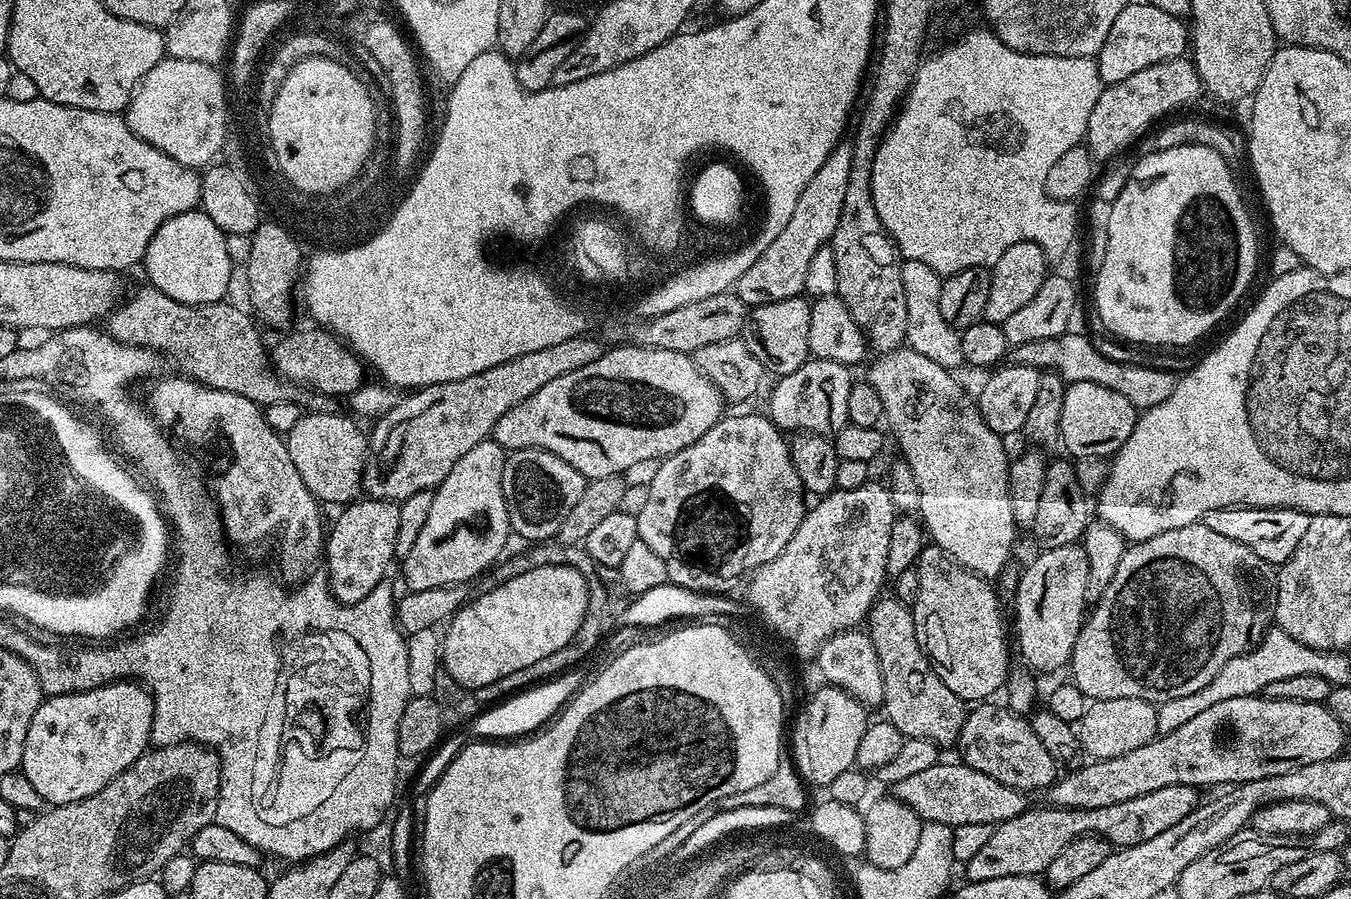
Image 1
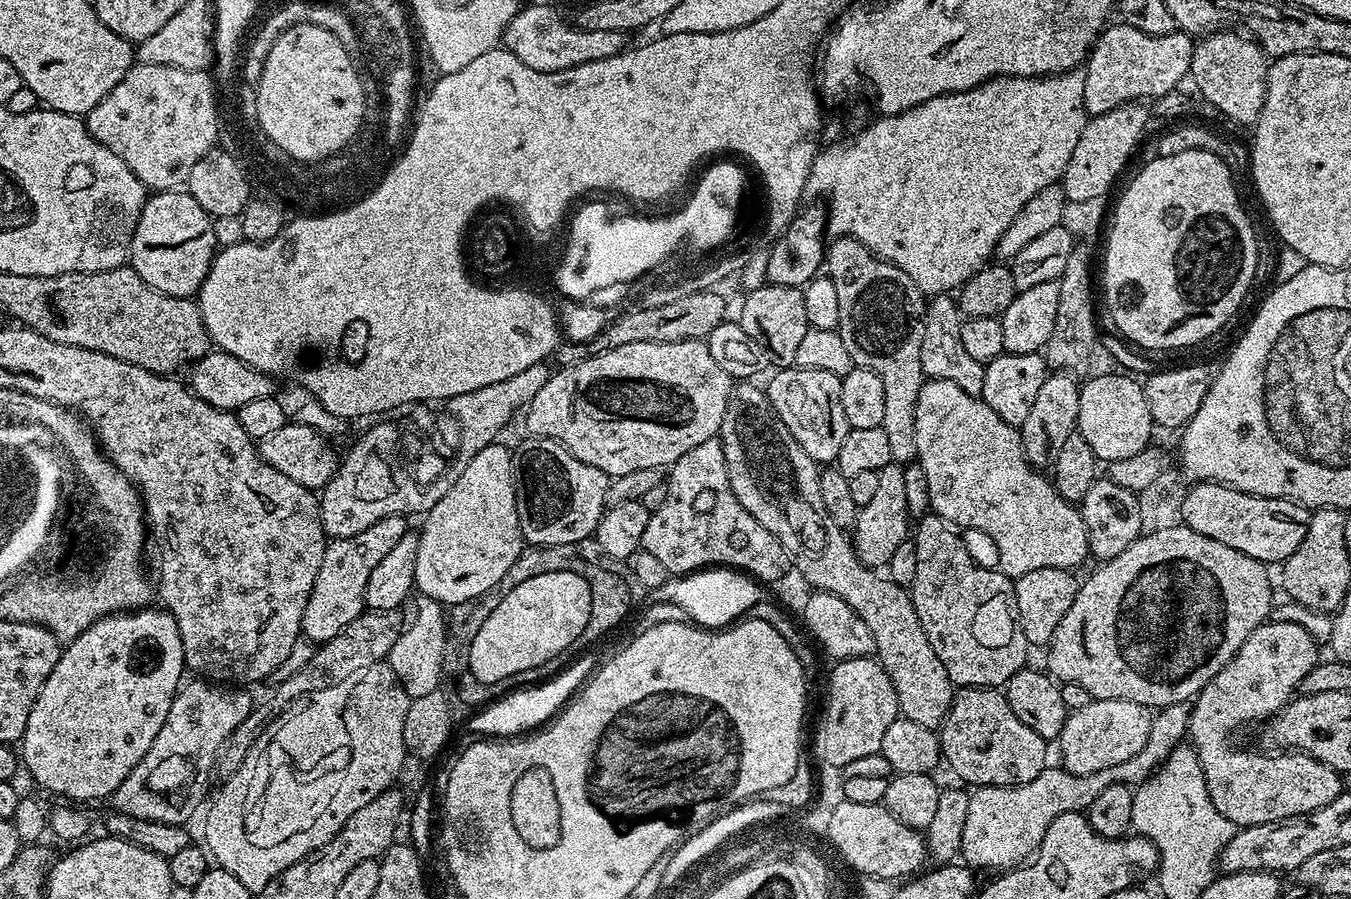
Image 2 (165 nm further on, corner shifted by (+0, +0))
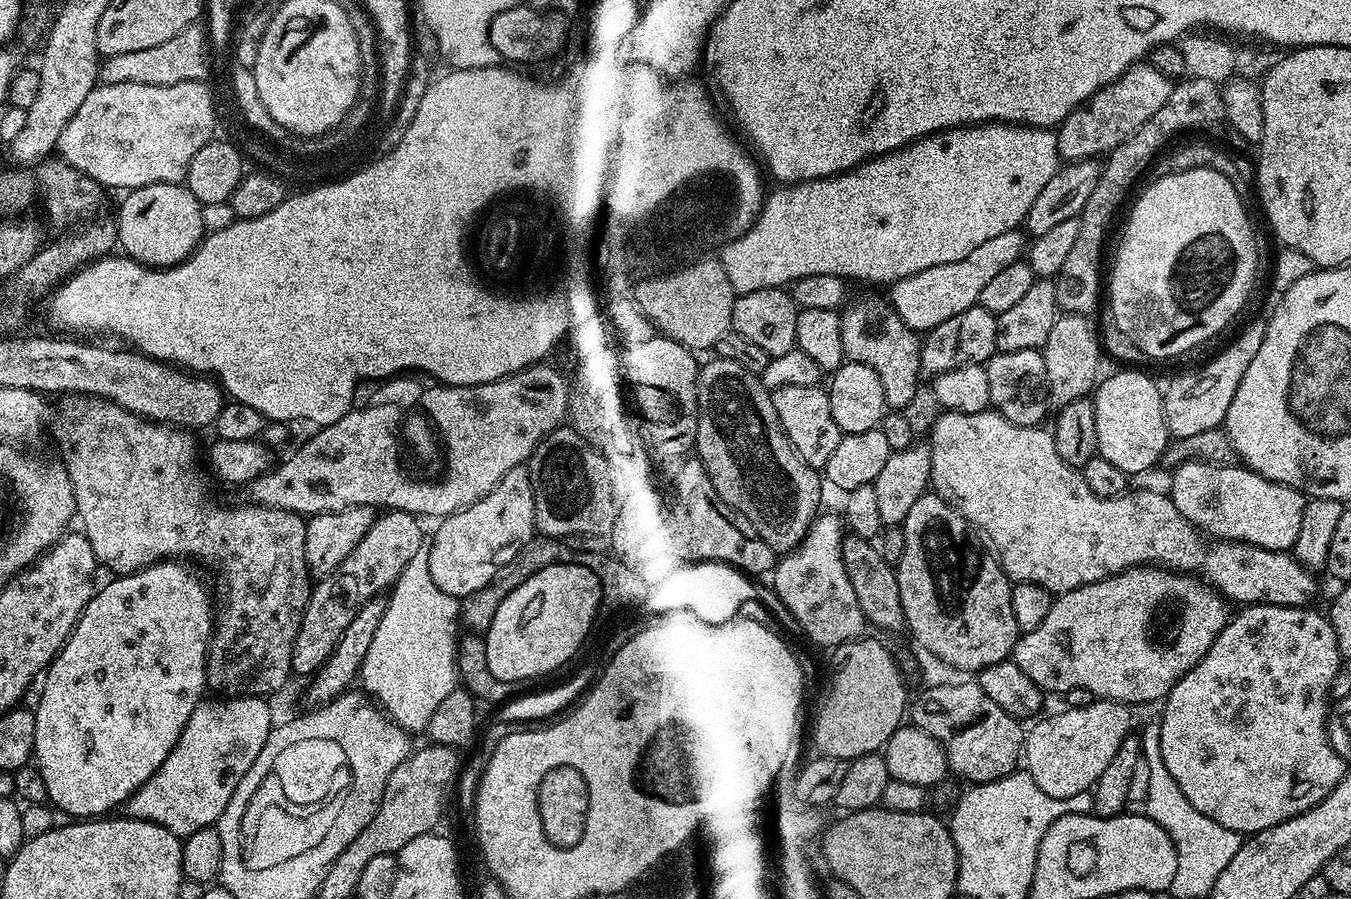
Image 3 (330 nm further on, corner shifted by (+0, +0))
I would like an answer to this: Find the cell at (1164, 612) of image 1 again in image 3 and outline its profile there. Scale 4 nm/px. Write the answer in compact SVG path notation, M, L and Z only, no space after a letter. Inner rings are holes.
M1163 566L1127 568L1126 571L1107 576L1104 580L1099 580L1093 584L1084 584L1082 587L1069 592L1059 593L1053 599L1046 618L1042 618L1042 622L1034 630L1023 633L1017 639L1016 647L1012 649L1011 659L1015 660L1018 666L1022 666L1022 670L1026 670L1026 674L1030 674L1030 678L1034 678L1036 685L1049 693L1060 692L1060 694L1066 694L1071 688L1085 688L1101 700L1118 700L1120 703L1129 706L1148 704L1151 700L1160 702L1168 695L1168 691L1210 650L1214 638L1218 638L1220 631L1228 624L1230 619L1228 607L1230 607L1229 601L1221 596L1211 584L1201 580L1199 576L1186 572L1177 572Z

